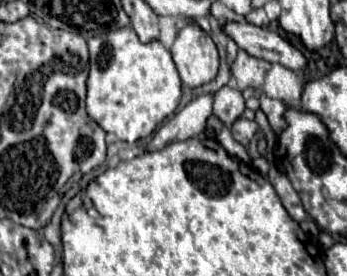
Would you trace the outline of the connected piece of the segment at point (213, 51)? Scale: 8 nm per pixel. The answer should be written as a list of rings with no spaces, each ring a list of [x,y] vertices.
[[[185,25],[171,47],[173,63],[183,87],[201,87],[215,79],[219,55],[213,39],[197,25]]]

